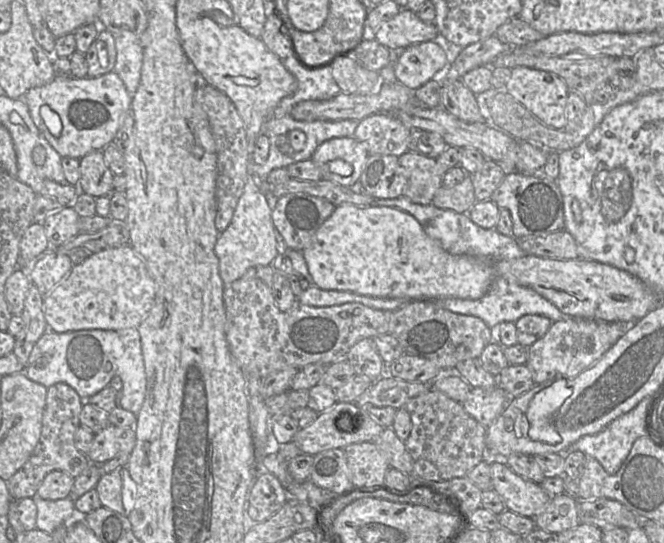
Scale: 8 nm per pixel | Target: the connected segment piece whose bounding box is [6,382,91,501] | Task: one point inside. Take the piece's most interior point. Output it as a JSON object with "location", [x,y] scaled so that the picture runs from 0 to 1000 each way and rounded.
{"location":[83,829]}

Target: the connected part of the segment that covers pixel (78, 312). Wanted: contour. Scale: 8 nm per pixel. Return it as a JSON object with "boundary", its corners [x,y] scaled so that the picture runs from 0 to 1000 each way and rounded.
{"boundary":[[[194,451],[163,457],[139,466],[122,486],[111,488],[101,508],[65,549],[65,576],[71,608],[86,613],[117,608],[182,608],[208,600],[229,569],[235,523],[224,506],[214,475]]]}

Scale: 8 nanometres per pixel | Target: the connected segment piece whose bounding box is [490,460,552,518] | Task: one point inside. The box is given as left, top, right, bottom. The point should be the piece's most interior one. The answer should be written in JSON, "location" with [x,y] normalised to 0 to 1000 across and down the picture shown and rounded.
{"location":[788,915]}

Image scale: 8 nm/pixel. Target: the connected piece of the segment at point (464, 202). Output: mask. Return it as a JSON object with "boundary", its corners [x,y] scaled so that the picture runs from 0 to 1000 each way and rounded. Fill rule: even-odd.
{"boundary":[[[709,322],[682,344],[664,343],[651,366],[651,378],[664,385],[703,392],[717,372]]]}

